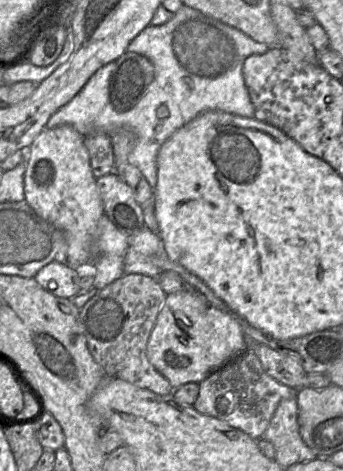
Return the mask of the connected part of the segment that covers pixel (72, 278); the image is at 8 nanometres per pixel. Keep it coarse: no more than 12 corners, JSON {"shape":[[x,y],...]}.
{"shape":[[56,260],[34,276],[60,298],[81,292],[76,270]]}

